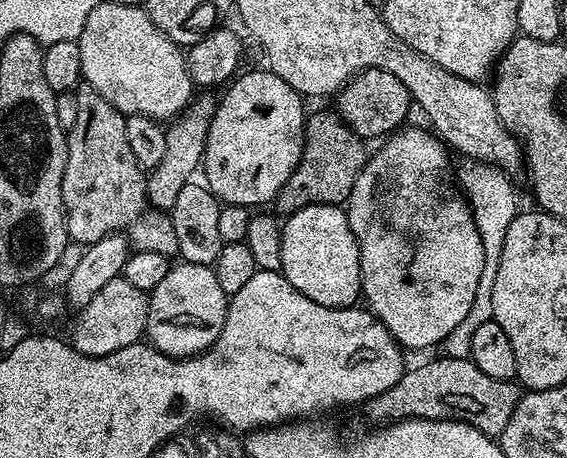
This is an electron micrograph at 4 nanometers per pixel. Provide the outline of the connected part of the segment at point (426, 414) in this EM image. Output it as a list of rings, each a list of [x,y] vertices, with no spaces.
[[[439,357],[431,362],[422,362],[411,370],[409,367],[400,376],[400,380],[392,384],[392,388],[361,403],[363,420],[370,428],[381,428],[407,418],[452,420],[472,424],[472,428],[491,436],[501,436],[504,424],[508,424],[512,412],[516,412],[519,387],[511,380],[492,380],[492,376],[484,376],[484,372],[480,372],[480,368],[476,368],[469,357]]]

